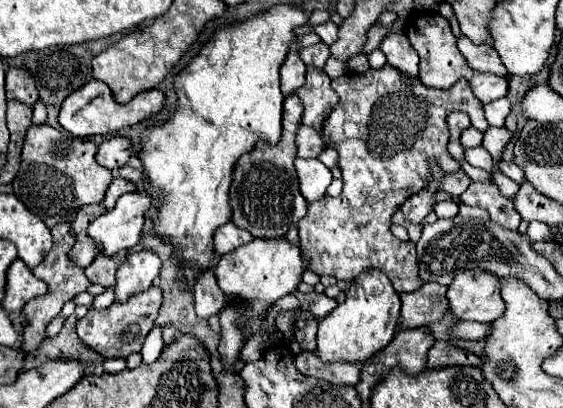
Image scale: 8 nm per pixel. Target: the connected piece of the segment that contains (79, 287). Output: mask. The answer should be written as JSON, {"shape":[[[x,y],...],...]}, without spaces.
{"shape":[[[63,223],[63,225],[55,225],[55,229],[51,229],[53,233],[53,249],[47,253],[47,257],[33,269],[33,273],[43,279],[47,283],[47,293],[43,297],[31,299],[27,301],[27,305],[23,307],[23,317],[25,317],[25,325],[23,325],[23,345],[21,351],[31,353],[33,349],[37,349],[41,345],[41,341],[45,339],[45,329],[49,325],[49,321],[53,317],[57,317],[63,309],[63,305],[73,299],[75,295],[87,291],[87,287],[91,285],[91,281],[87,281],[85,269],[75,267],[75,263],[71,263],[71,259],[67,257],[67,253],[71,251],[71,245],[75,245],[75,235],[71,233],[71,223]]]}

